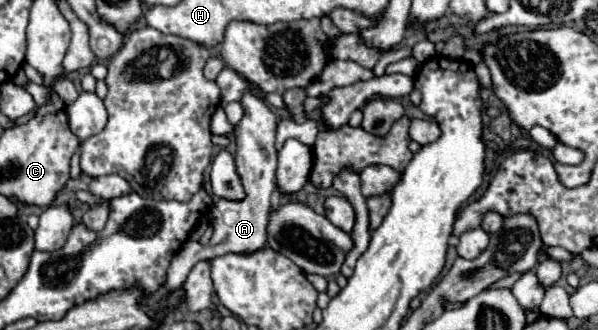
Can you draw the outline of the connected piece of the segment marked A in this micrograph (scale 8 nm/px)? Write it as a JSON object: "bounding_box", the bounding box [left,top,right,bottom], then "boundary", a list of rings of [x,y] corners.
{"bounding_box":[164,94,278,292],"boundary":[[[246,94],[242,98],[244,106],[244,118],[236,124],[236,168],[238,176],[242,180],[246,196],[242,200],[214,200],[214,206],[210,210],[214,234],[206,246],[202,246],[196,240],[186,240],[186,244],[176,252],[168,276],[164,282],[166,292],[176,290],[184,284],[188,272],[192,266],[200,260],[212,260],[216,256],[224,254],[250,254],[256,250],[266,248],[266,224],[268,224],[268,214],[270,214],[270,196],[276,188],[276,148],[274,148],[274,136],[276,136],[276,124],[278,118],[276,114],[268,108],[268,104],[254,94]]]}

